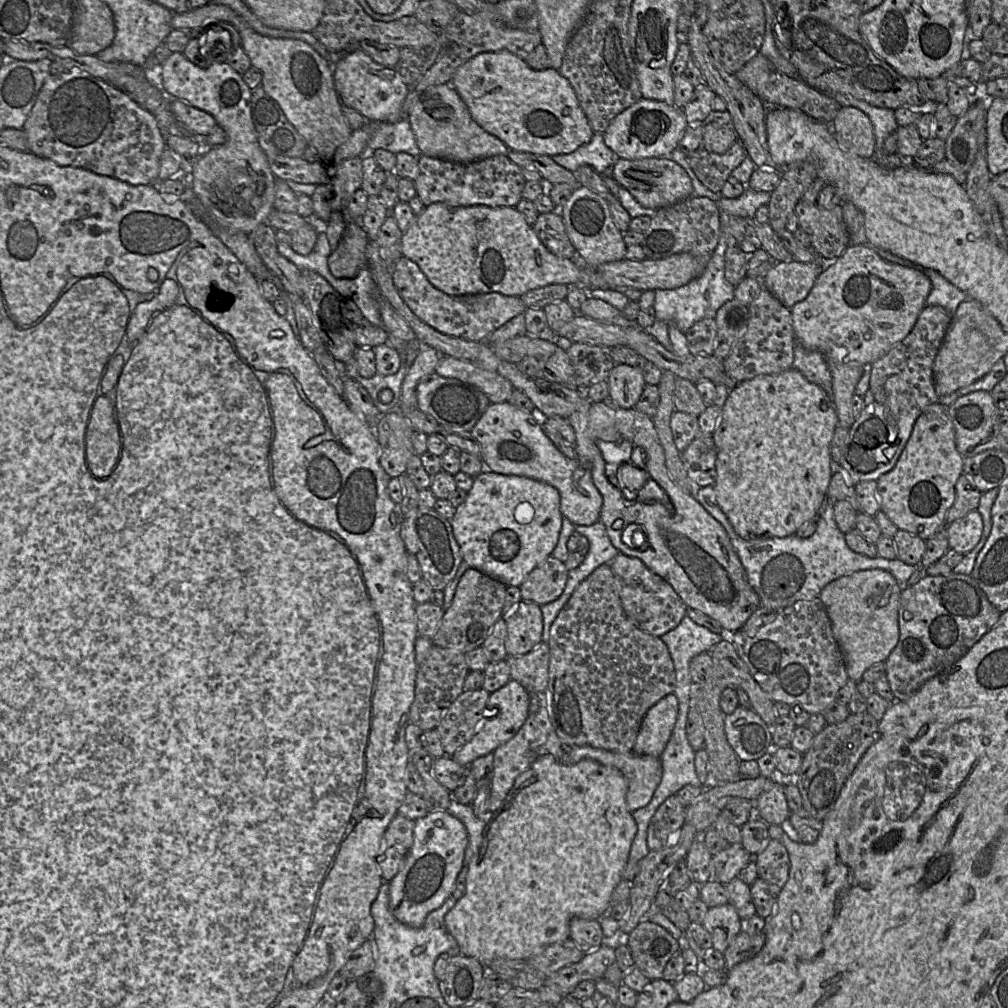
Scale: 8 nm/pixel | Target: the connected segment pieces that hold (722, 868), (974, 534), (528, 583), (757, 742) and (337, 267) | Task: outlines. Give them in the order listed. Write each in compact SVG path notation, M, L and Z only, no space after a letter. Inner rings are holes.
M741 844L729 845L712 856L713 878L726 885L737 878L740 871L752 860L754 856L744 850Z
M975 510L946 526L949 548L962 555L970 552L983 533L983 519Z
M552 555L535 567L520 585L521 600L544 605L563 593L569 570Z
M739 705L725 716L727 740L740 761L758 760L774 748L769 727L752 709Z
M360 221L348 222L337 248L330 253L327 259L327 266L331 275L337 279L351 279L361 269L367 267L366 246L368 241L369 238Z

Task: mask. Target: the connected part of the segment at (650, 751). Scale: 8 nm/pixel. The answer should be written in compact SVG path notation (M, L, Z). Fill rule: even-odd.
M670 693L645 714L633 749L636 755L660 758L678 717L678 699Z

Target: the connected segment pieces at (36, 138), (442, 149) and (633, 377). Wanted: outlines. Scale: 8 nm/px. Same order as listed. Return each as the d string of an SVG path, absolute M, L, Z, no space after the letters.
M78 68L49 75L22 128L32 154L132 185L155 185L165 137L155 117L119 88Z
M451 84L430 86L415 93L408 120L422 155L457 163L507 155L508 147L497 137L482 129L471 117L467 106Z
M615 364L608 378L609 402L621 408L634 408L646 386L642 368Z

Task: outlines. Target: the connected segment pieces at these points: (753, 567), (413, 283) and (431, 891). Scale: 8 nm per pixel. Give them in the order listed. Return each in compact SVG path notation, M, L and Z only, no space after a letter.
M712 485L699 488L695 493L695 499L726 530L746 571L748 582L759 596L761 607L782 610L798 600L813 599L818 597L822 589L831 581L860 570L884 569L895 577L900 586L905 586L918 567L918 565L906 564L897 558L870 558L852 551L845 541L845 534L840 531L834 518L833 505L836 501L828 495L817 513L817 528L810 537L801 538L794 534L757 540L744 540L736 534L717 502Z
M403 256L392 266L392 279L399 296L416 317L442 334L465 340L485 342L495 330L527 309L519 296L496 292L448 295L435 288L415 262Z
M447 810L429 811L415 820L413 844L400 871L389 882L390 909L398 921L420 928L427 915L450 898L464 866L468 842L464 824Z

